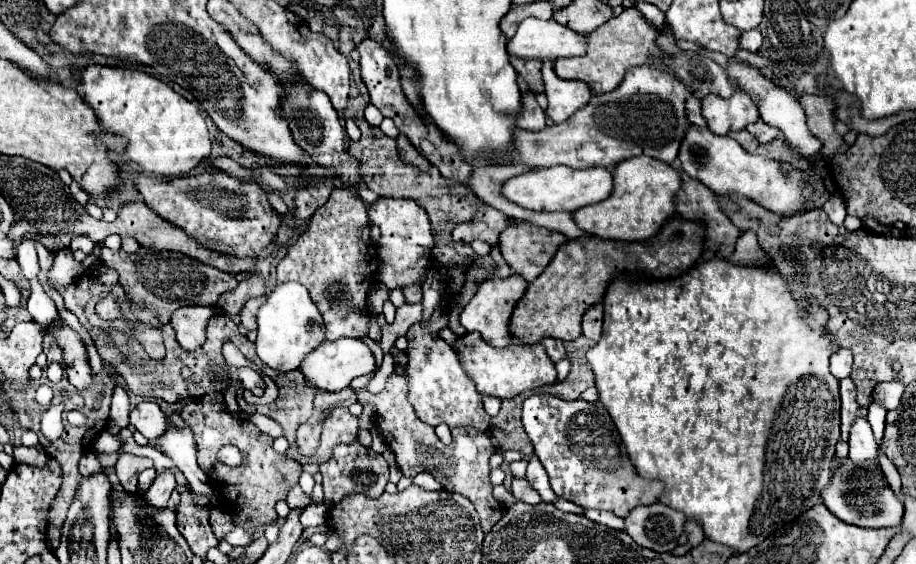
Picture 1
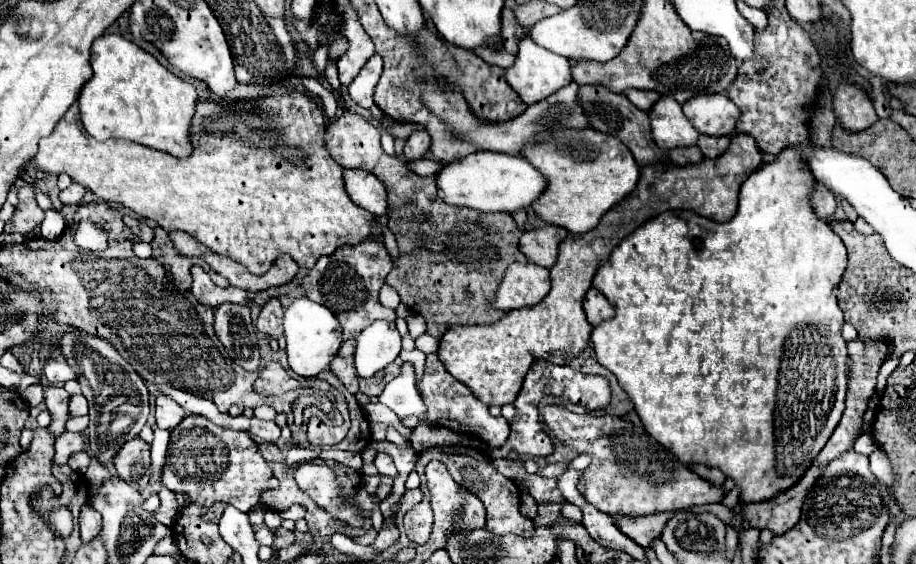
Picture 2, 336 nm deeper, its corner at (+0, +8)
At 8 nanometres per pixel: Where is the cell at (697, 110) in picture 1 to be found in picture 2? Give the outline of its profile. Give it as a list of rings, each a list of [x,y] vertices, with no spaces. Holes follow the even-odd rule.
[[[626,90],[626,96],[632,104],[636,104],[640,110],[650,112],[650,108],[662,98],[660,92],[644,92],[644,90]]]

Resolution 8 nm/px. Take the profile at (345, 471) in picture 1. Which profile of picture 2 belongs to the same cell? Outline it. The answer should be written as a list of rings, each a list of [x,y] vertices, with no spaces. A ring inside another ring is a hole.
[[[378,454],[376,456],[376,468],[378,468],[378,472],[380,474],[384,474],[384,476],[396,476],[396,468],[394,468],[394,462],[392,462],[392,458],[388,456],[388,454]]]

